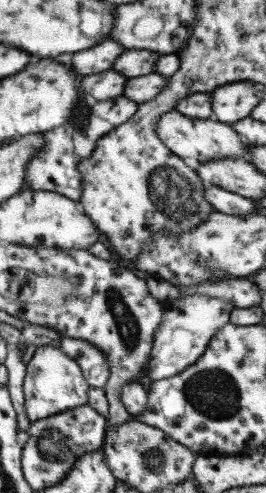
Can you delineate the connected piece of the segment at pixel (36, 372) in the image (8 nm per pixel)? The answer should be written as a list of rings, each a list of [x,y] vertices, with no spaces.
[[[51,344],[33,347],[27,356],[26,366],[23,392],[25,412],[30,423],[61,414],[77,406],[88,405],[90,386],[86,383],[78,363],[64,354],[61,348]]]

